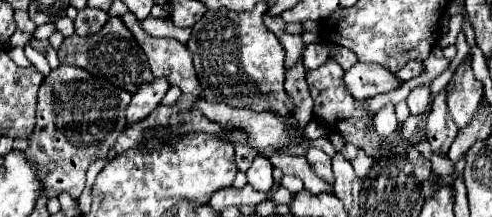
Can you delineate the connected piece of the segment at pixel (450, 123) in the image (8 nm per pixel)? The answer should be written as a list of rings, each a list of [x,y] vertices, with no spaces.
[[[442,88],[432,102],[432,110],[430,110],[428,124],[426,124],[426,138],[430,140],[432,150],[436,154],[446,156],[456,134],[458,134],[458,128],[446,106],[446,88]]]

